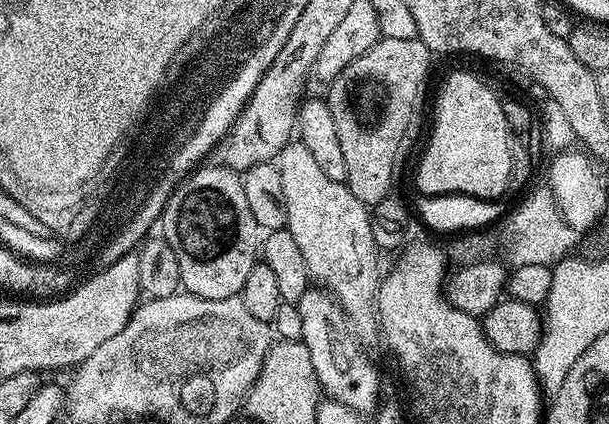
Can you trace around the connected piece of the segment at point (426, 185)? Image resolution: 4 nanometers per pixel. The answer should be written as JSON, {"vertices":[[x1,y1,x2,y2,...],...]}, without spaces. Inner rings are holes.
{"vertices":[[471,73,449,74,439,89,431,138,415,173,418,192,423,195,464,193,479,198,502,198,502,193,508,192,511,134,501,97]]}

